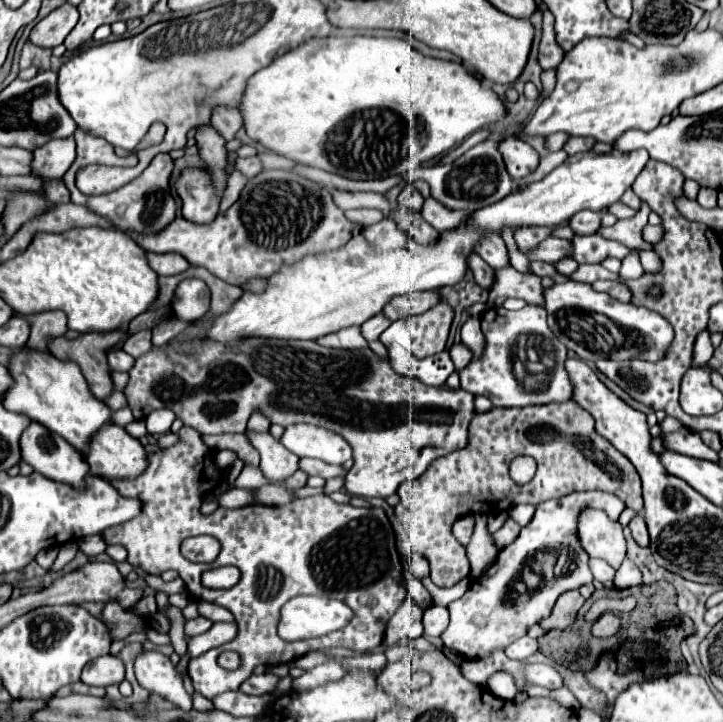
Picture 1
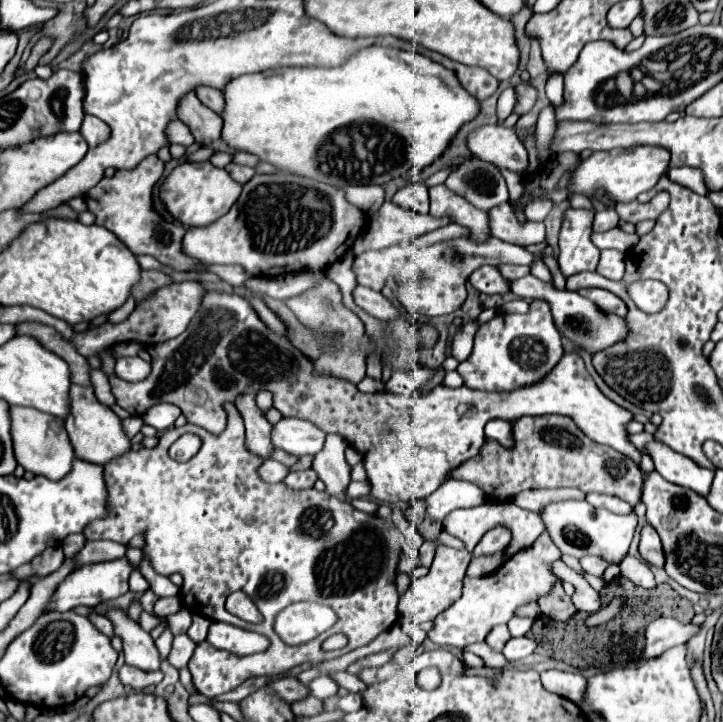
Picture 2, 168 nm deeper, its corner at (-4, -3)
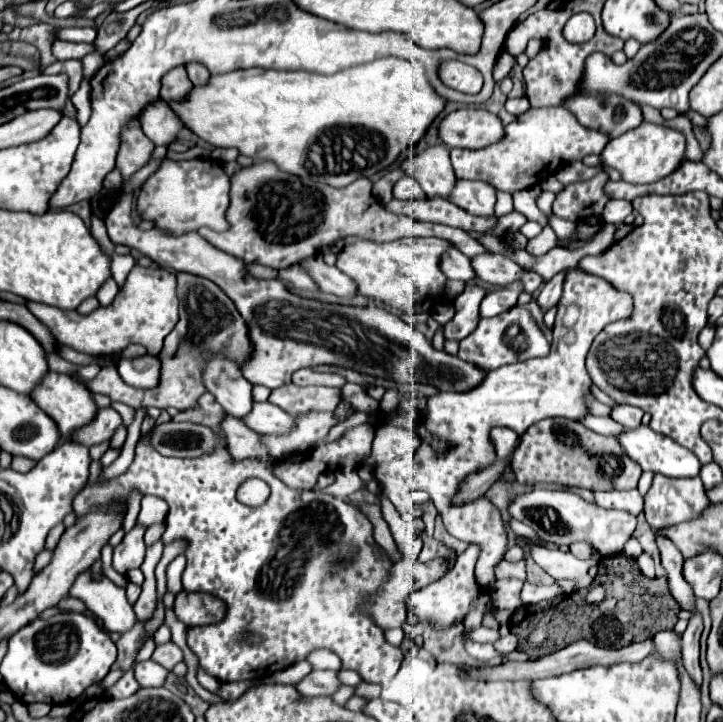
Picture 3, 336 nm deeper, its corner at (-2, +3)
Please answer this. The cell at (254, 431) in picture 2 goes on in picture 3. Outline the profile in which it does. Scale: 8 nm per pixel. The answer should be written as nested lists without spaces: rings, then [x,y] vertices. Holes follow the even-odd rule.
[[[210,358],[210,366],[206,366],[206,374],[204,374],[204,382],[210,394],[214,394],[214,398],[222,404],[222,408],[232,414],[234,418],[242,420],[246,414],[250,414],[252,410],[252,384],[242,376],[242,372],[238,370],[238,366],[234,366],[234,362],[226,362],[226,358]]]

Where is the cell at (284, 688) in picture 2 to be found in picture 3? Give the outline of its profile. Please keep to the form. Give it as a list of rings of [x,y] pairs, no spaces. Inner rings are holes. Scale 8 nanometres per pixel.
[[[322,670],[322,672],[310,672],[294,688],[306,698],[314,698],[314,696],[330,696],[332,692],[338,690],[338,686],[340,686],[340,682],[336,678],[336,672]]]

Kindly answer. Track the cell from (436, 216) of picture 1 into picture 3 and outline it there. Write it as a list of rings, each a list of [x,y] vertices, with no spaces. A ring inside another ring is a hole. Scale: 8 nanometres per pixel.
[[[436,144],[424,152],[410,156],[404,162],[404,168],[420,182],[428,198],[448,200],[456,186],[456,176],[450,164],[448,148],[444,144]]]

